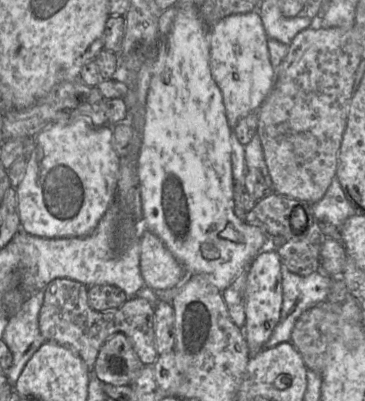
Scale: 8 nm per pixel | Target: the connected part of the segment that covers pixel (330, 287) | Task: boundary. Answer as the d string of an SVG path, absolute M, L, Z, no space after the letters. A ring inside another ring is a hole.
M281 264L283 302L280 319L264 348L289 342L293 327L306 310L325 302L335 289L345 288L341 277L316 271L306 276L292 273Z

